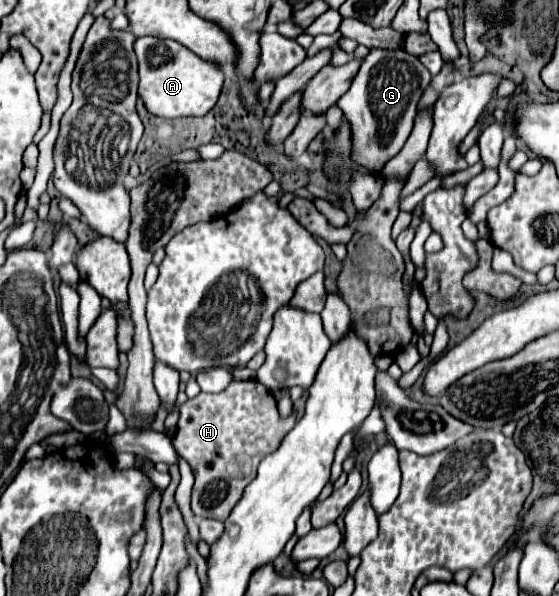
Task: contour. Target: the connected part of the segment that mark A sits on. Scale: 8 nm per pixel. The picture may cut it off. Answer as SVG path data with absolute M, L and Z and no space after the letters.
M136 37L134 51L138 57L140 73L138 95L144 101L148 113L164 119L202 117L216 105L224 73L214 63L200 59L198 55L194 55L172 39Z

